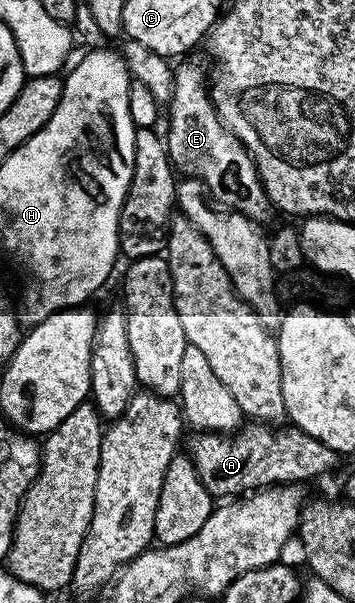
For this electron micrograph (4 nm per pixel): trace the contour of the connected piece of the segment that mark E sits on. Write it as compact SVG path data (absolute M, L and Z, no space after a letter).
M195 65L178 66L175 69L173 95L169 102L171 114L167 117L167 155L172 166L180 174L203 182L203 188L220 206L234 209L251 221L263 223L273 206L247 148L223 126L215 113L215 104L209 96L205 73Z

